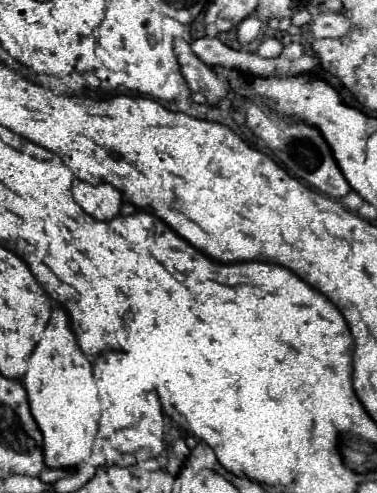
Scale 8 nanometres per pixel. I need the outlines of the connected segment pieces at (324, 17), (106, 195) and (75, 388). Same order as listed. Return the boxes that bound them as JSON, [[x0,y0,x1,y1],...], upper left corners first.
[[311,12,351,40],[71,180,121,222],[23,308,101,470]]

